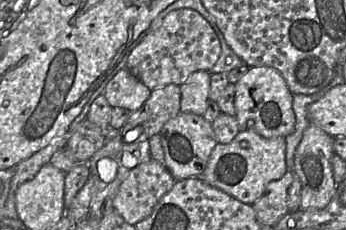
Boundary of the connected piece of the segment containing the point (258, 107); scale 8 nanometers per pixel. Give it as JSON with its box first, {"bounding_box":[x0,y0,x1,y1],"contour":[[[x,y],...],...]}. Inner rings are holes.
{"bounding_box":[234,66,294,138],"contour":[[[268,66],[250,67],[234,85],[235,116],[240,130],[252,131],[265,138],[285,138],[294,131],[293,94],[279,71]]]}

